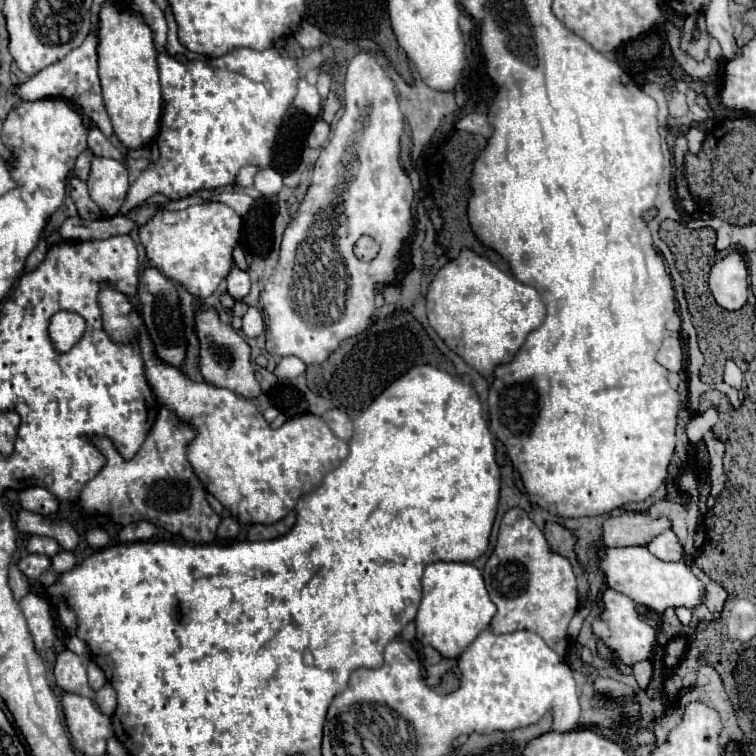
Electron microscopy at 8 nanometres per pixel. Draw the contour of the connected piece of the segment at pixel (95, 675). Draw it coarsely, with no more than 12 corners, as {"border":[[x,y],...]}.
{"border":[[95,663],[89,665],[89,687],[93,691],[107,683],[103,671]]}

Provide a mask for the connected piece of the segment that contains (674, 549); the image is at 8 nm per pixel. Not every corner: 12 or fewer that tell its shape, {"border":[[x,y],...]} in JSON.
{"border":[[671,529],[645,547],[661,561],[681,561],[683,547]]}

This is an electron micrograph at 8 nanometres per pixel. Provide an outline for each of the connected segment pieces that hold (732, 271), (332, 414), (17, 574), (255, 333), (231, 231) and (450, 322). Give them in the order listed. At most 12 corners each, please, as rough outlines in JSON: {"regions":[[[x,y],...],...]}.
{"regions":[[[731,253],[713,265],[709,289],[723,309],[743,307],[745,261]],[[339,409],[323,415],[323,421],[339,437],[353,437],[353,421]],[[17,563],[9,565],[9,587],[19,601],[29,591],[29,579]],[[249,307],[243,315],[243,333],[259,337],[265,329],[261,311]],[[223,203],[157,211],[151,265],[195,297],[233,267],[242,219]],[[463,249],[429,325],[481,375],[543,323],[533,287]]]}

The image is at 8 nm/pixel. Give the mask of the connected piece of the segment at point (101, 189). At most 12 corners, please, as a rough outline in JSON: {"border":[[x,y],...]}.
{"border":[[93,157],[87,185],[103,215],[117,215],[129,189],[127,169]]}

